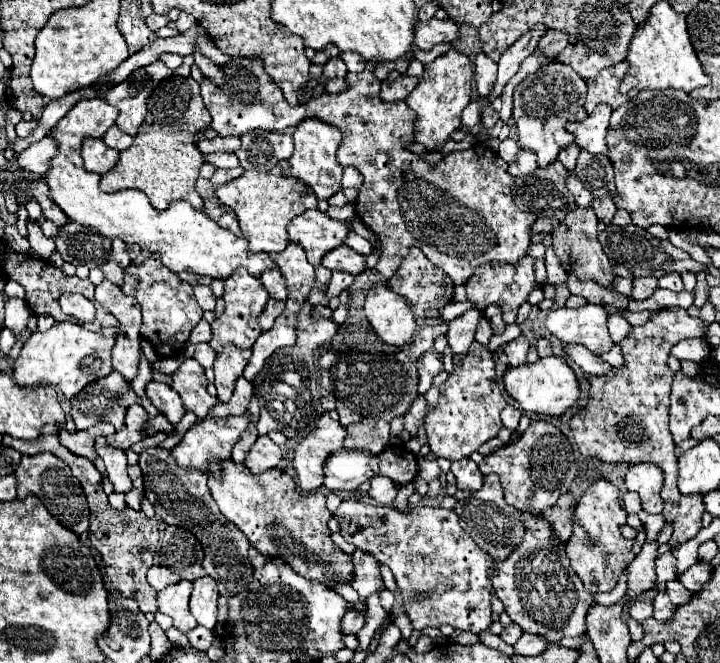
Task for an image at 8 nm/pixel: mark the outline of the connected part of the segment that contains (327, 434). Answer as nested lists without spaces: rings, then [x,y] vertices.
[[[330,410],[320,416],[318,426],[302,438],[294,448],[294,470],[298,476],[298,486],[304,492],[312,492],[322,486],[324,472],[322,466],[326,458],[342,448],[346,438],[346,428],[338,422],[336,410]]]

